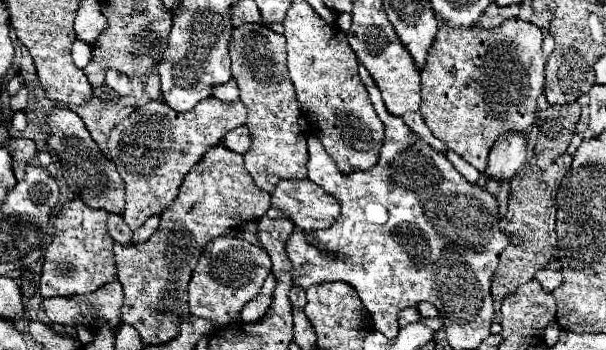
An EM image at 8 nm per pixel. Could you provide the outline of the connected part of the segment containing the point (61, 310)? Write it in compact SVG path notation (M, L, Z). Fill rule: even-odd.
M113 279L111 283L99 287L95 293L91 295L77 295L77 297L49 297L43 299L43 311L45 315L53 321L53 323L61 323L61 325L85 325L89 329L97 327L97 321L103 319L109 325L119 325L121 323L121 301L123 301L123 289L121 283L117 279Z

